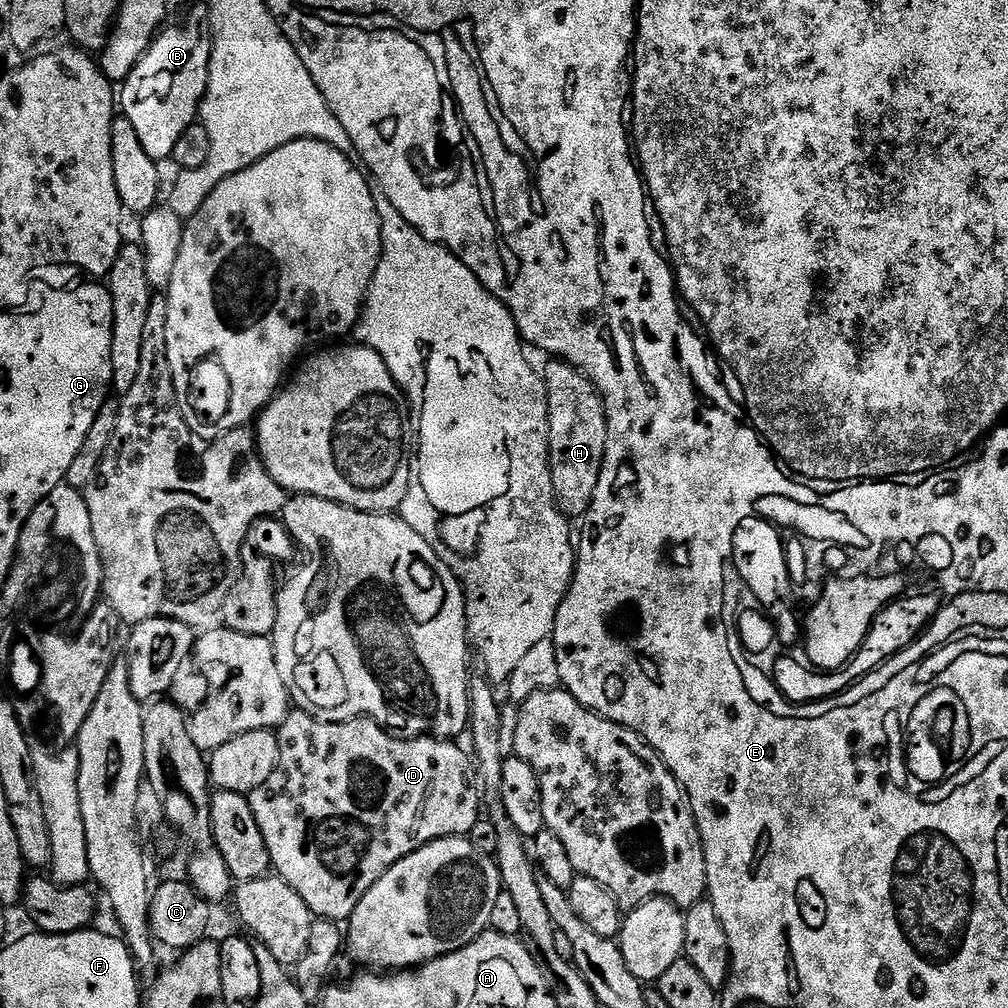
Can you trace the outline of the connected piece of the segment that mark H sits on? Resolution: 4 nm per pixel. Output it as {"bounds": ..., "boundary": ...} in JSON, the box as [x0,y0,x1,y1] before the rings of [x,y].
{"bounds":[542,358,608,518],"boundary":[[[559,358],[547,362],[549,364],[542,368],[542,379],[548,399],[548,461],[552,493],[563,516],[583,518],[598,486],[608,441],[604,401],[580,369]]]}

